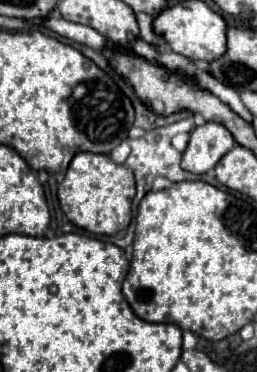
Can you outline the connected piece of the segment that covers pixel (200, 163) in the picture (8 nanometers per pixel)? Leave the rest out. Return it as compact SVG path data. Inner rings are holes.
M205 123L203 127L195 127L191 131L181 167L191 173L207 173L233 147L235 139L221 123Z

